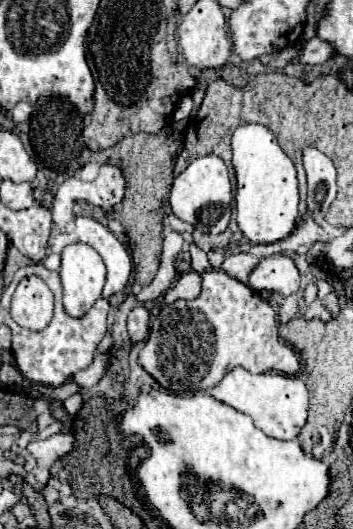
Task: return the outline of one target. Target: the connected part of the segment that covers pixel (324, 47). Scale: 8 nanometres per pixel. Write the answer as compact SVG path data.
M313 37L311 41L305 43L305 47L301 49L299 57L295 59L295 63L307 63L307 65L321 65L325 61L329 61L333 55L337 55L335 47L319 37Z

